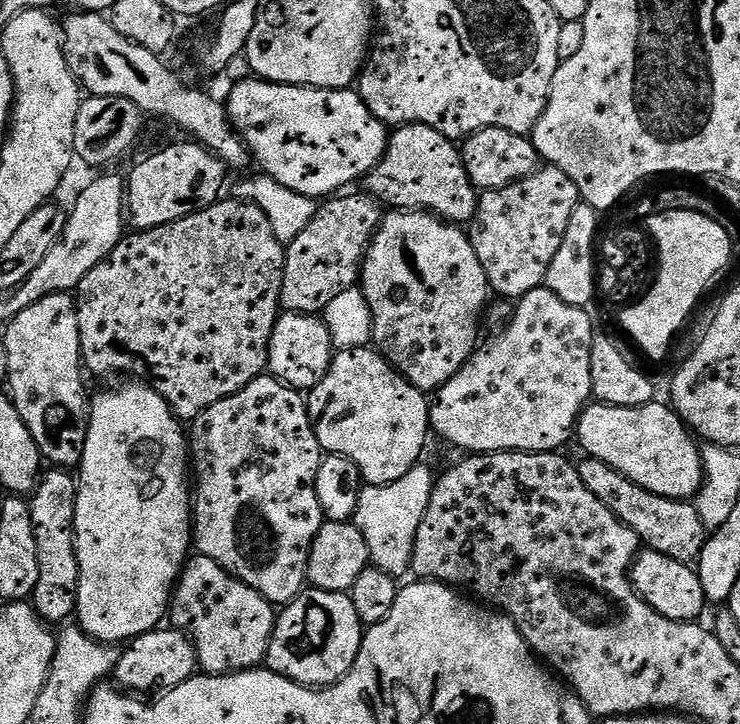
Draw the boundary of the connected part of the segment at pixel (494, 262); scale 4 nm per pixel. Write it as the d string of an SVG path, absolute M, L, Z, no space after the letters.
M541 166L510 186L490 188L479 193L474 221L476 229L471 229L470 239L474 254L478 254L478 262L482 262L482 270L486 270L488 287L495 295L497 292L511 302L516 302L521 296L530 294L530 290L544 284L550 262L554 262L554 254L558 254L562 238L566 238L566 226L570 226L570 218L579 203L578 186L574 186L574 182L570 182L562 170L551 166Z

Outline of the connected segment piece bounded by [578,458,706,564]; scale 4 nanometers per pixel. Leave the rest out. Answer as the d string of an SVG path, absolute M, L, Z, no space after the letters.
M584 458L581 461L578 467L586 490L590 490L594 498L598 498L620 521L630 526L630 530L638 534L645 549L661 552L670 558L681 560L684 564L699 561L700 551L706 539L706 529L695 503L671 500L662 494L654 494L601 460Z

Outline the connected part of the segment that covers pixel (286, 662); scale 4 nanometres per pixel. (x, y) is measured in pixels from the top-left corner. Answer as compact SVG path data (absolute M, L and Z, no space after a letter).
M309 587L283 605L277 615L268 643L267 667L306 688L327 688L329 684L338 683L354 666L365 631L349 593Z

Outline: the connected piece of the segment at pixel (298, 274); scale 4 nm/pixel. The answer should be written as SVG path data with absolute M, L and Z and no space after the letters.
M348 194L325 199L317 207L310 226L306 226L302 234L293 236L292 243L287 245L280 291L280 306L284 312L315 316L323 313L338 294L357 287L368 246L380 226L382 208L367 194L344 195Z

